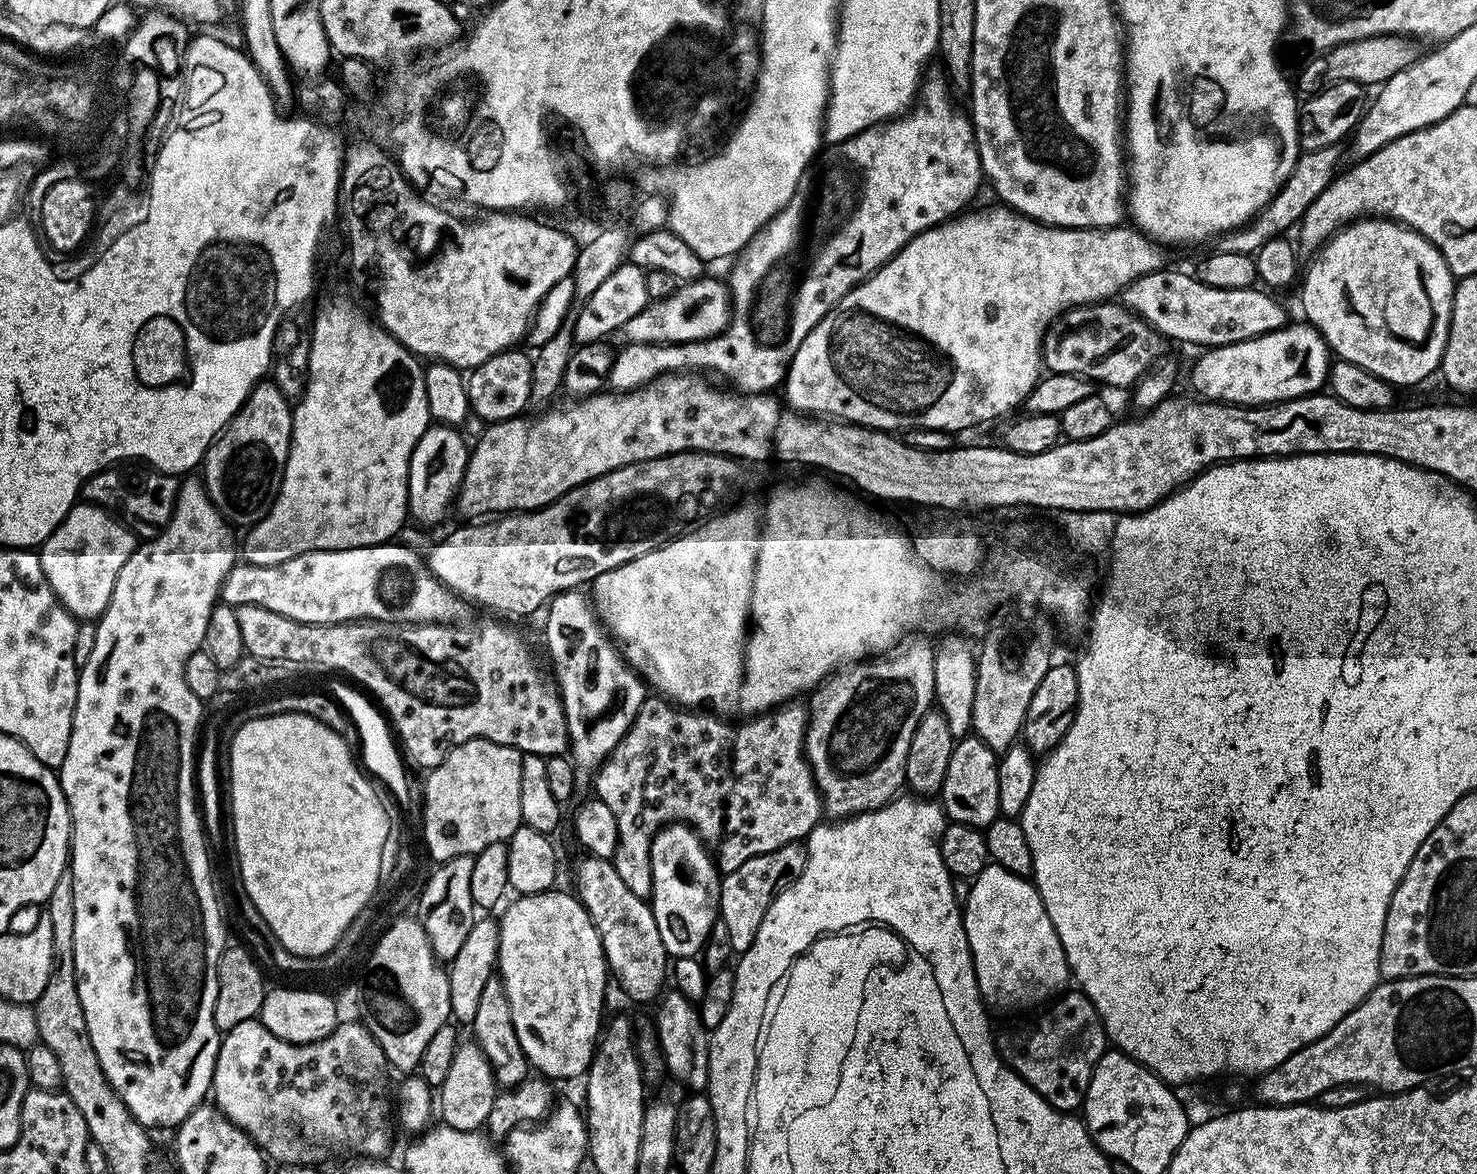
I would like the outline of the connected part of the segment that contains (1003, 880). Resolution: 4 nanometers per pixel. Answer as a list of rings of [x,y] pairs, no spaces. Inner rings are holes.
[[[990,862],[972,880],[970,898],[963,905],[962,915],[966,938],[972,951],[976,984],[980,987],[980,995],[985,1005],[993,1009],[1032,1008],[1043,1000],[1051,1001],[1059,997],[1069,987],[1070,969],[1066,950],[1062,950],[1058,930],[1054,930],[1054,922],[1050,922],[1050,914],[1046,914],[1046,906],[1031,879]]]

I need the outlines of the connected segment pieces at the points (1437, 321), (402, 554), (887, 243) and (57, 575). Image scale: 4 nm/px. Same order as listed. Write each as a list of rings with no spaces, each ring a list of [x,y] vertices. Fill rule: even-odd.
[[[1353,220],[1331,236],[1311,260],[1300,288],[1300,304],[1308,315],[1307,323],[1324,335],[1339,359],[1354,362],[1393,386],[1420,384],[1439,369],[1450,334],[1454,277],[1429,240],[1394,220]]]
[[[395,543],[371,544],[361,548],[343,548],[342,550],[314,550],[306,554],[298,554],[294,558],[274,566],[254,566],[247,562],[237,562],[230,570],[230,574],[226,574],[226,578],[222,582],[220,600],[225,604],[231,604],[233,608],[243,604],[246,606],[262,606],[262,610],[274,610],[274,614],[282,614],[294,622],[302,622],[303,624],[347,624],[358,620],[376,620],[379,624],[451,624],[456,626],[461,622],[467,621],[469,619],[469,605],[461,600],[460,597],[455,596],[445,584],[441,584],[428,571],[427,563],[422,559],[421,553],[419,556],[418,553],[411,552],[406,545]]]
[[[943,75],[923,77],[919,93],[912,105],[903,116],[896,117],[895,120],[885,120],[883,124],[875,124],[873,128],[859,132],[858,134],[844,140],[840,144],[834,144],[825,147],[820,155],[812,161],[810,167],[804,171],[804,176],[798,182],[794,190],[794,198],[786,205],[774,219],[770,221],[765,228],[758,234],[754,234],[751,242],[741,250],[735,257],[736,265],[732,268],[732,273],[726,276],[728,291],[732,294],[732,320],[720,336],[713,340],[699,340],[689,344],[626,344],[615,353],[612,361],[612,369],[608,375],[608,384],[615,391],[632,392],[636,388],[643,388],[651,380],[657,380],[659,376],[669,374],[680,374],[685,370],[704,370],[700,368],[709,368],[712,372],[717,372],[724,381],[727,382],[735,391],[741,394],[768,394],[773,390],[779,389],[785,383],[788,367],[806,334],[814,330],[814,326],[836,303],[843,298],[848,291],[856,287],[861,280],[865,280],[872,273],[886,263],[902,246],[906,246],[918,234],[922,234],[927,228],[935,228],[944,221],[953,219],[957,214],[963,213],[969,207],[968,204],[976,196],[980,184],[985,183],[984,171],[980,155],[976,149],[976,135],[972,129],[972,121],[969,113],[960,108],[952,101],[954,97],[953,89],[950,87],[947,79]]]
[[[77,503],[66,519],[39,545],[42,570],[62,602],[64,609],[77,621],[97,621],[110,602],[118,570],[126,566],[126,558],[138,547],[133,536],[113,513],[94,504]]]

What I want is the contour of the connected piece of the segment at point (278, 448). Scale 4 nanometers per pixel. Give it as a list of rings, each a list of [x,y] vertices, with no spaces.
[[[256,384],[244,405],[208,447],[202,461],[202,483],[208,497],[229,525],[247,530],[271,508],[286,470],[286,458],[292,441],[292,410],[293,405],[276,384]]]

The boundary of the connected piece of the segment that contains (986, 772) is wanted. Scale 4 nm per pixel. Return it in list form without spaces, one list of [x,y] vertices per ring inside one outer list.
[[[974,734],[957,739],[952,745],[950,767],[946,769],[946,782],[938,793],[945,817],[954,824],[968,824],[984,830],[1001,815],[998,802],[998,754]]]

